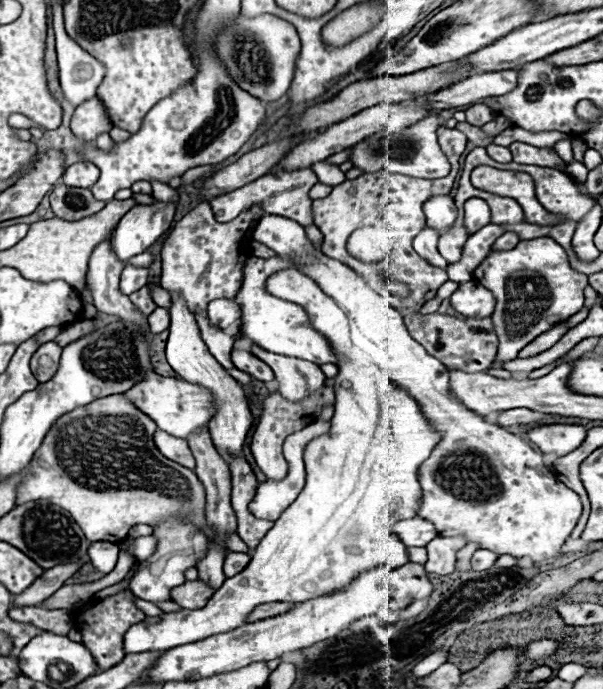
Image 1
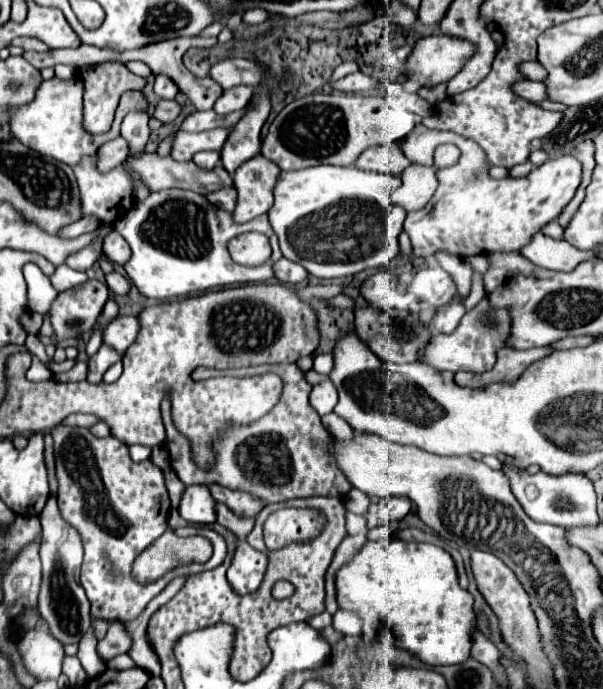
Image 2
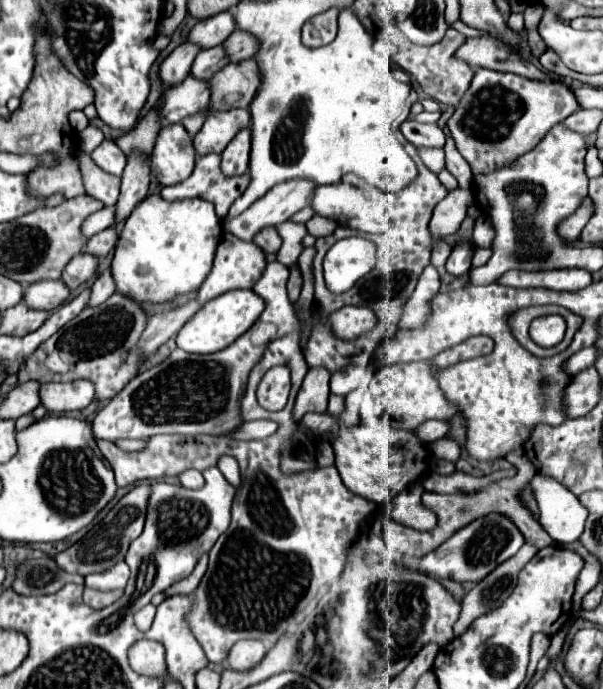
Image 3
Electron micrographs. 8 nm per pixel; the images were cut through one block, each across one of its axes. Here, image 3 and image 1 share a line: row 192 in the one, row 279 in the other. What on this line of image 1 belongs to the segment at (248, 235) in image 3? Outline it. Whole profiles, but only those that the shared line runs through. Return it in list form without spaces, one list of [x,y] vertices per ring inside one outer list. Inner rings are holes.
[[[286,268],[284,272],[276,272],[266,280],[266,290],[272,296],[278,296],[288,302],[296,302],[304,306],[310,316],[312,326],[322,332],[334,352],[340,358],[338,376],[334,378],[336,388],[336,404],[334,416],[330,420],[330,432],[318,436],[304,450],[306,460],[306,486],[300,496],[280,514],[274,522],[272,530],[258,544],[250,564],[232,578],[226,578],[222,588],[214,592],[204,608],[198,610],[178,610],[164,612],[160,616],[146,616],[140,624],[132,626],[124,634],[124,654],[140,654],[140,652],[166,652],[176,646],[200,642],[214,634],[232,632],[246,624],[250,612],[268,602],[304,602],[316,596],[326,596],[344,590],[360,572],[372,568],[398,568],[408,562],[406,546],[392,532],[392,526],[398,520],[414,518],[420,508],[420,484],[416,478],[418,466],[430,456],[432,448],[440,440],[440,434],[432,430],[424,414],[420,412],[414,398],[408,396],[406,390],[394,386],[394,382],[372,362],[362,358],[362,352],[352,344],[348,332],[348,318],[334,304],[330,296],[326,296],[318,284],[304,276],[296,268]]]

